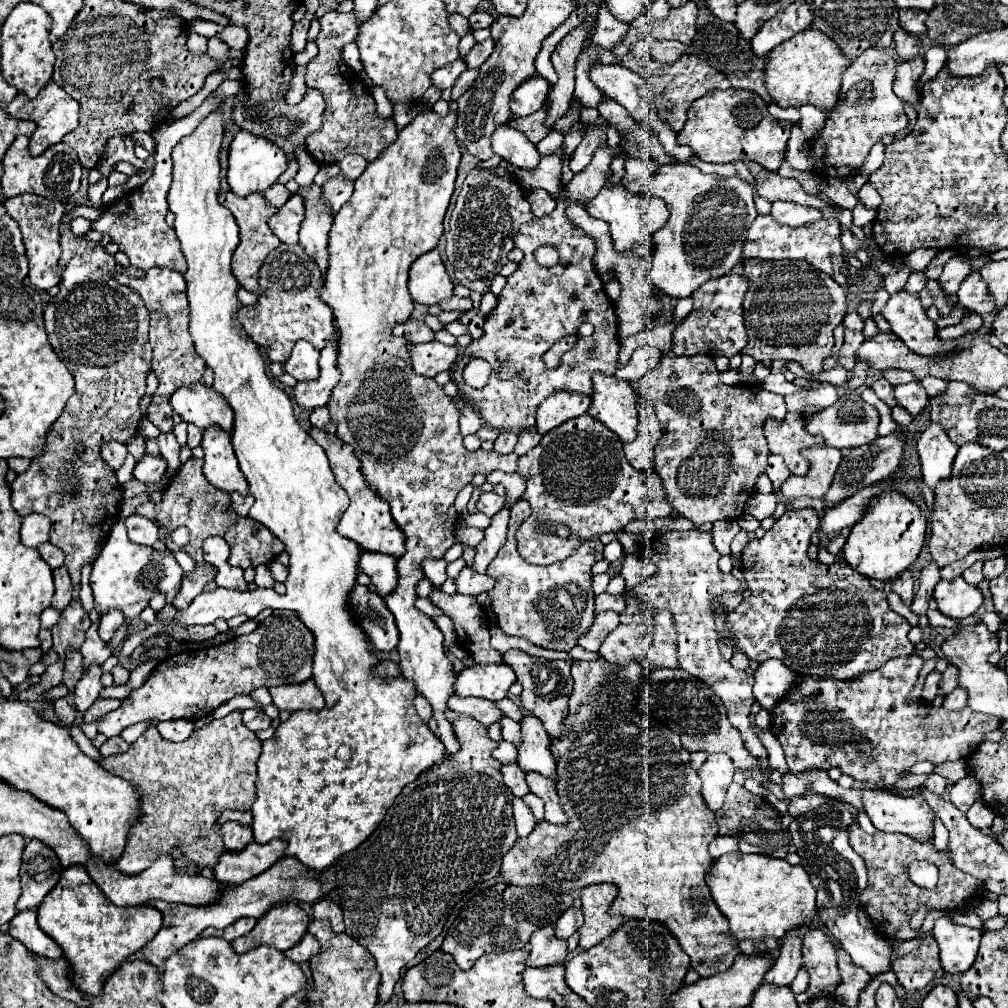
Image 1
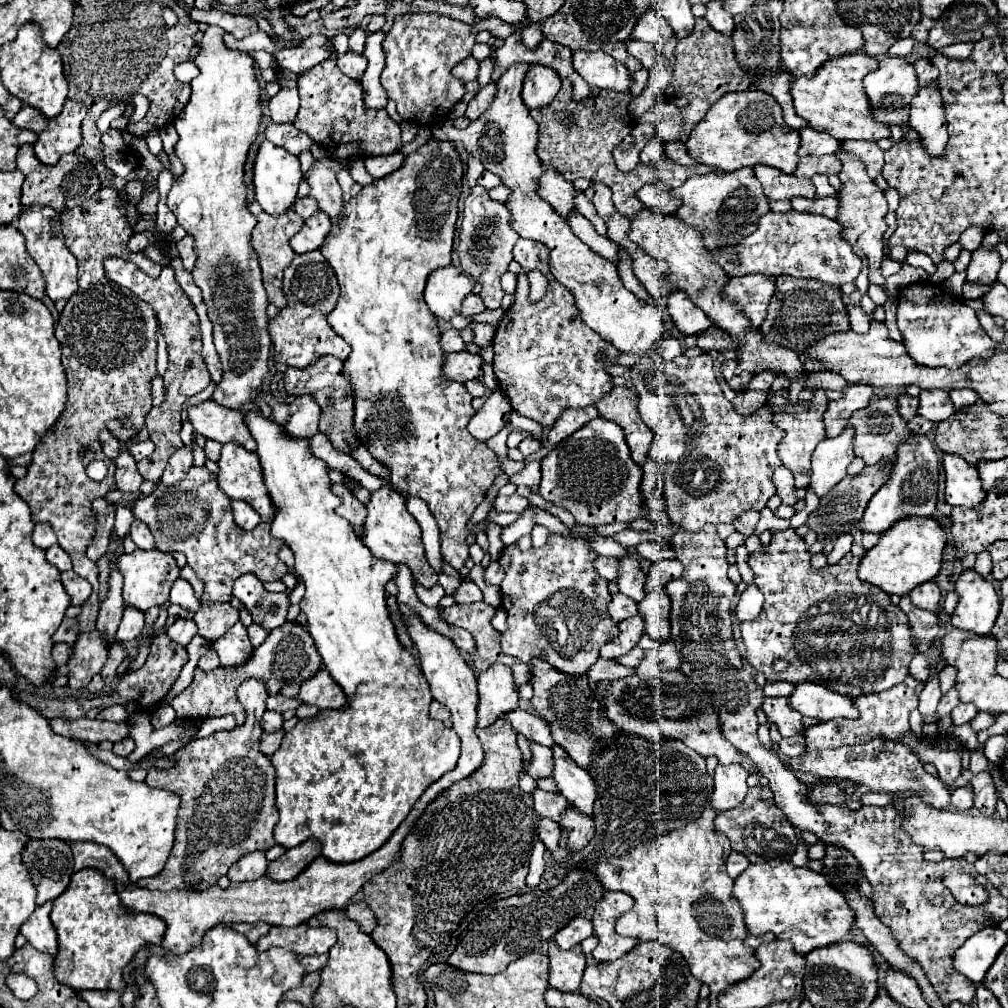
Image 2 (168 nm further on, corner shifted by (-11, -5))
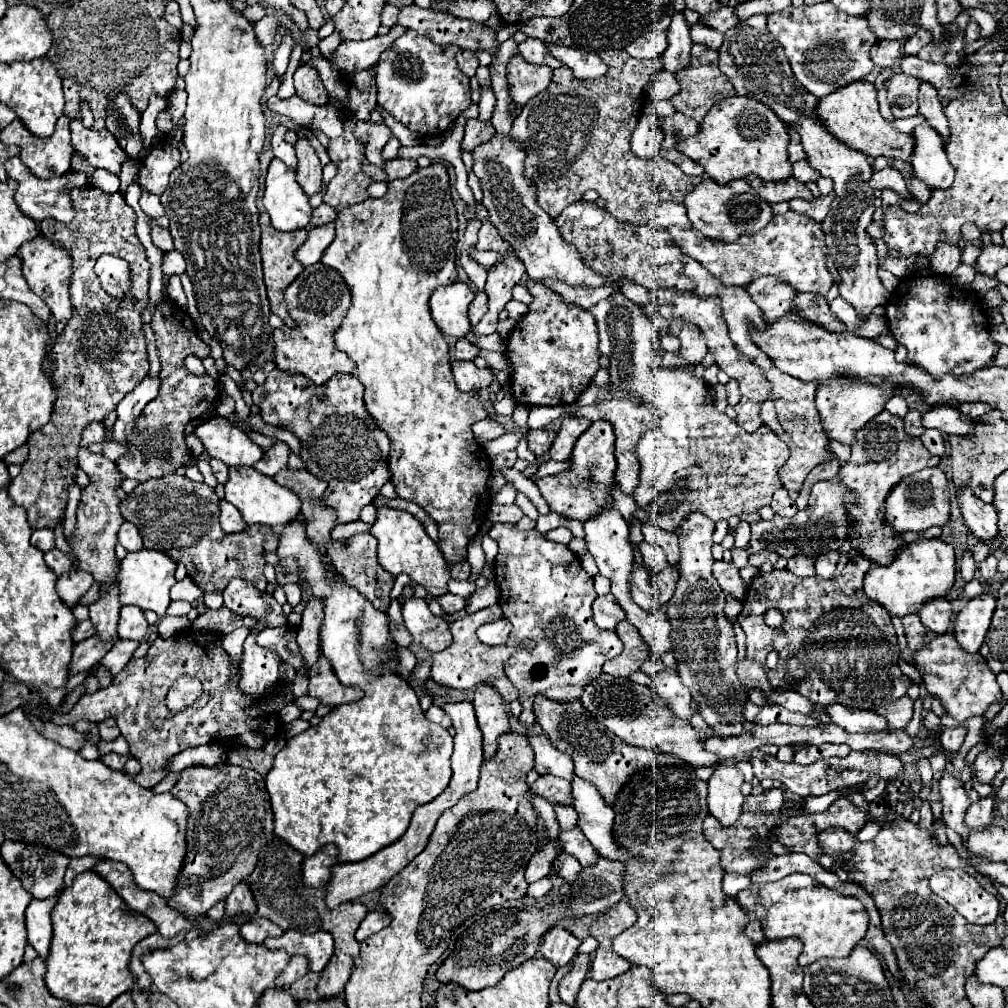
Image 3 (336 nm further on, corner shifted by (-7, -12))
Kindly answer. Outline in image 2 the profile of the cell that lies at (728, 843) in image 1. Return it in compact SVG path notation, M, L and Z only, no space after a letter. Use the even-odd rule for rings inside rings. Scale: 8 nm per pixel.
M732 851L726 859L726 871L730 877L738 877L748 865L750 865L748 857L744 857L742 853L736 853L736 851Z

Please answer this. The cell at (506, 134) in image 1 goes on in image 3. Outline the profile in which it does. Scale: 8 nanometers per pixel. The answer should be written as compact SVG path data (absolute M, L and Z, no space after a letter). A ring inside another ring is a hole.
M584 200L568 206L554 224L560 230L560 236L572 244L584 264L606 278L606 284L600 288L586 288L586 286L570 286L562 280L544 278L542 284L546 284L552 292L556 292L562 302L580 306L582 310L592 308L600 300L606 300L614 292L620 290L622 280L630 280L634 284L640 284L648 290L650 296L654 296L658 290L678 290L678 292L694 292L696 284L682 272L682 256L684 252L680 246L672 240L672 236L664 228L654 228L650 224L636 226L636 224L624 224L618 222L612 214L604 212L596 204L588 204Z

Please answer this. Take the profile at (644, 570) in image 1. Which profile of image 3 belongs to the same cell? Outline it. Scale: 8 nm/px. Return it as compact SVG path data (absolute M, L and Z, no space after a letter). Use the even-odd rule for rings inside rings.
M670 566L670 568L662 570L660 574L656 574L656 576L652 578L652 584L654 584L656 590L658 590L658 606L666 606L668 600L672 598L674 588L676 588L676 582L678 582L678 578L680 578L678 574L680 574L680 572Z

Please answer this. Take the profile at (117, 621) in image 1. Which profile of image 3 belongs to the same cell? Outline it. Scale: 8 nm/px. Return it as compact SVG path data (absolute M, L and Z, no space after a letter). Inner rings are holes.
M122 606L120 620L118 620L118 636L124 640L138 640L142 642L148 636L148 622L140 608L136 606Z

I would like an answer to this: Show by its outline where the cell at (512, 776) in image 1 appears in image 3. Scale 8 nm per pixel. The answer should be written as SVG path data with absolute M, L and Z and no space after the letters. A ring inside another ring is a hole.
M574 828L570 832L560 832L560 840L564 850L572 854L584 868L594 866L598 862L596 850L592 848L592 844L588 844L588 838L580 832L580 828Z

